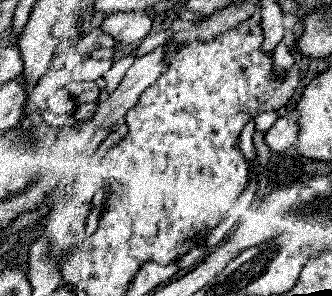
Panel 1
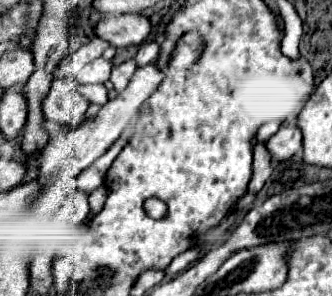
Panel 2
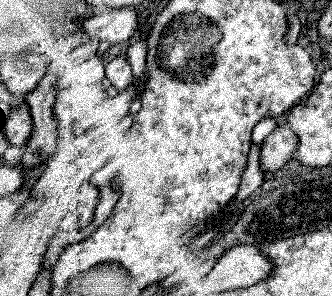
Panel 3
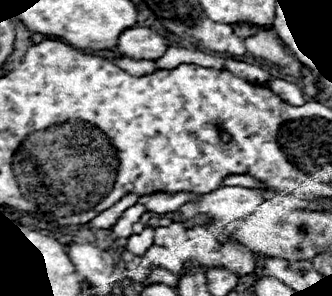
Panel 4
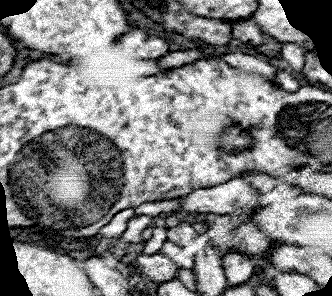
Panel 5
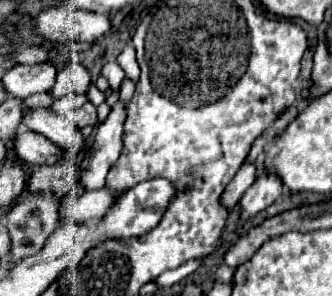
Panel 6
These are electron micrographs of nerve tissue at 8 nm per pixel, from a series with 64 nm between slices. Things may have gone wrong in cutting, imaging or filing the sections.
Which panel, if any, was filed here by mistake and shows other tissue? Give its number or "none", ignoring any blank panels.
none

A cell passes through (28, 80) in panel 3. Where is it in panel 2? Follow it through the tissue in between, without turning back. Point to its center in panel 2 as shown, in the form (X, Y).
(17, 65)

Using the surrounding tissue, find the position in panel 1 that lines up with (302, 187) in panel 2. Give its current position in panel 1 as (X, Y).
(296, 186)

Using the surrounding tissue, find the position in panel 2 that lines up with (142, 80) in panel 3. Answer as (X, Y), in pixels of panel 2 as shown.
(145, 85)

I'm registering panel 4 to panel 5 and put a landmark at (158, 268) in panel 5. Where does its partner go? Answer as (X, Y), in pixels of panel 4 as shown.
(144, 267)

